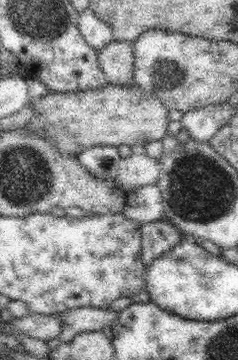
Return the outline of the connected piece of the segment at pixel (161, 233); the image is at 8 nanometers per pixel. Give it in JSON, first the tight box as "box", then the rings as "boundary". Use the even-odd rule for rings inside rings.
{"box":[140,219,184,267],"boundary":[[[166,219],[144,223],[140,228],[142,233],[141,257],[145,267],[184,238],[184,234]]]}

